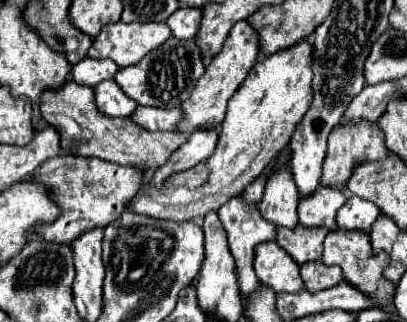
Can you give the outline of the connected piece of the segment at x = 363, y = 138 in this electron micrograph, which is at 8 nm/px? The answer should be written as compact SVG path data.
M359 123L359 127L343 127L337 125L327 141L327 157L323 165L323 175L321 175L321 185L327 187L341 187L347 183L351 177L351 169L359 163L365 161L379 161L389 155L385 143L383 143L383 131L379 127L371 127L371 123Z

